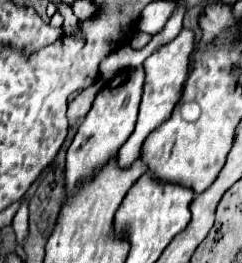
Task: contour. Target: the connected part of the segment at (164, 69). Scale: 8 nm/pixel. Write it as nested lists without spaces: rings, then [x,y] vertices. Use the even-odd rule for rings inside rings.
[[[183,29],[173,41],[159,47],[153,55],[149,55],[145,59],[145,63],[143,63],[143,67],[145,67],[145,89],[143,89],[143,99],[141,99],[141,107],[139,107],[139,119],[137,119],[135,131],[131,133],[131,137],[125,141],[125,145],[117,153],[119,167],[123,167],[123,169],[131,167],[133,161],[139,159],[141,145],[149,137],[149,133],[155,131],[163,121],[169,119],[171,111],[175,109],[177,101],[181,99],[181,85],[187,77],[187,63],[189,63],[191,49],[193,49],[193,33]]]

